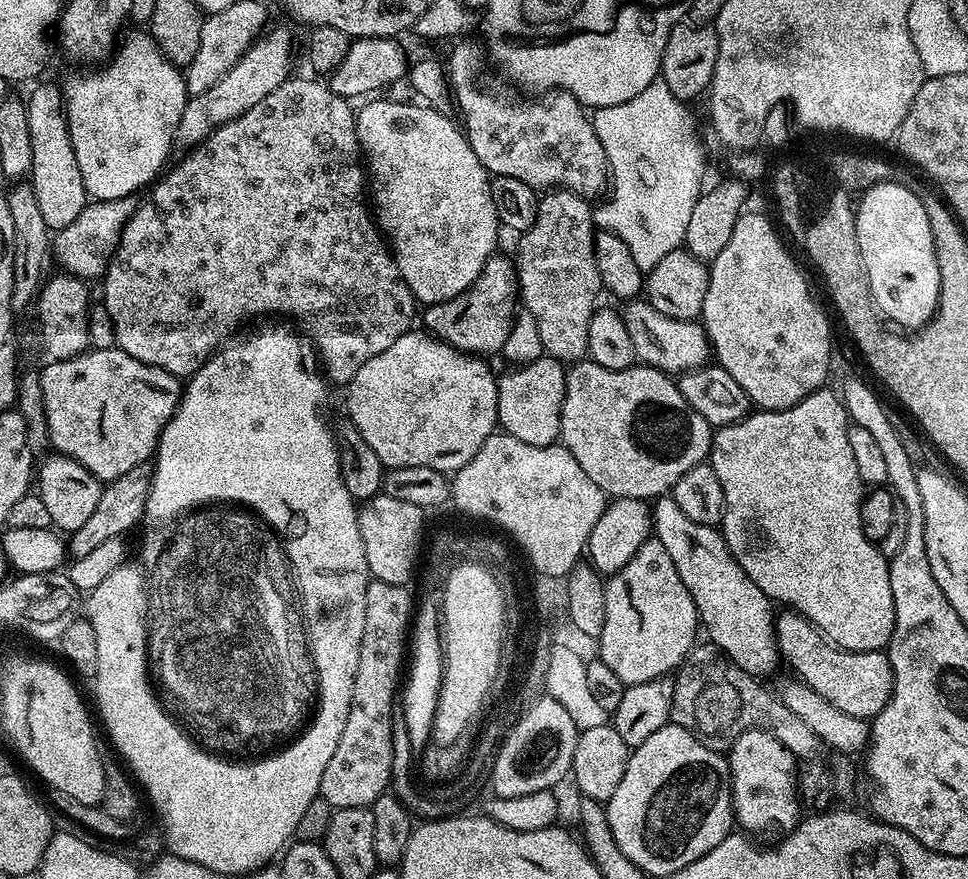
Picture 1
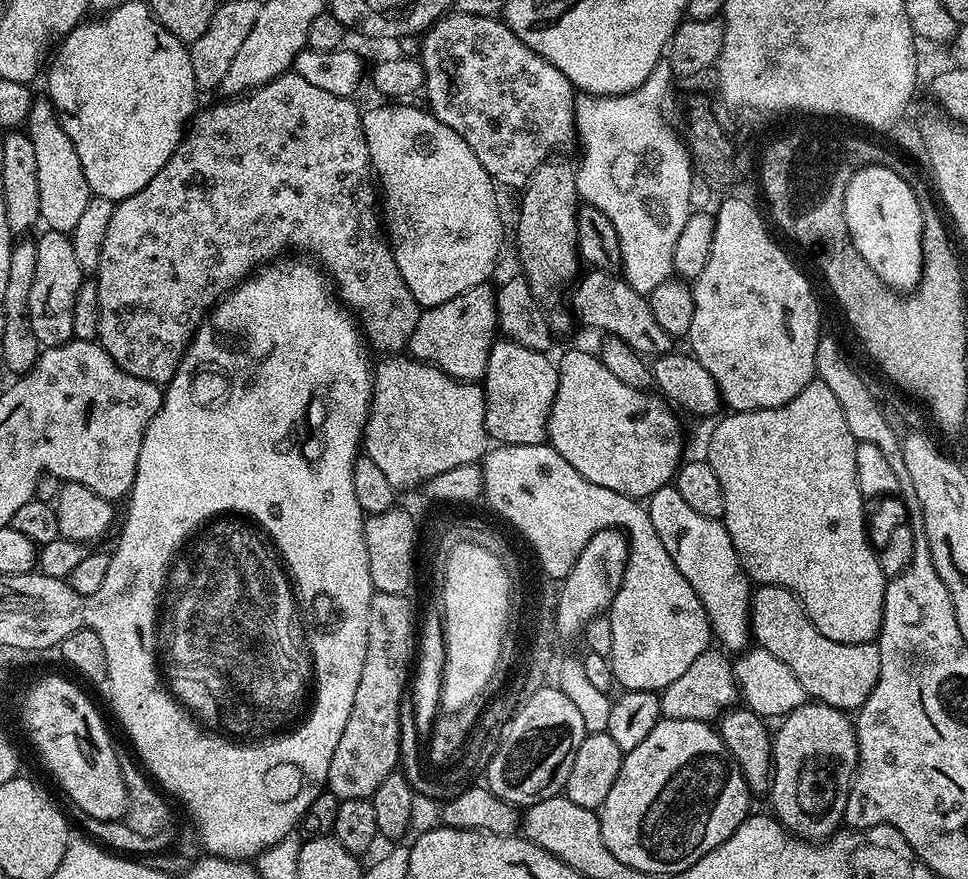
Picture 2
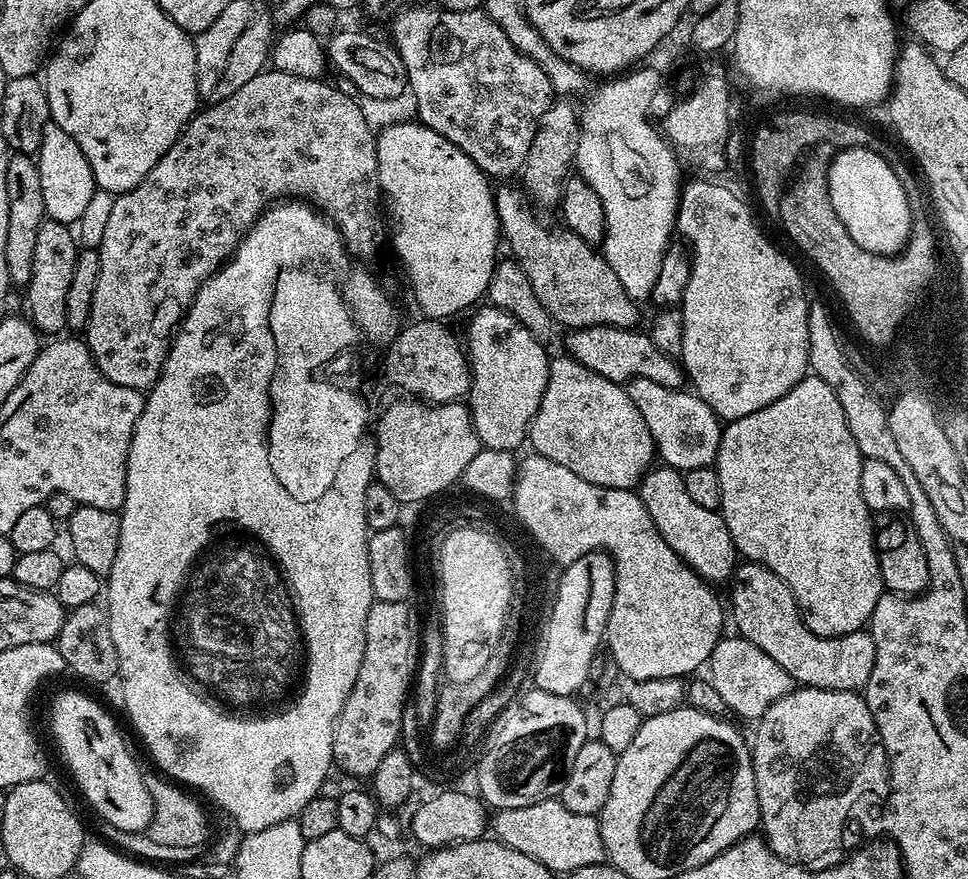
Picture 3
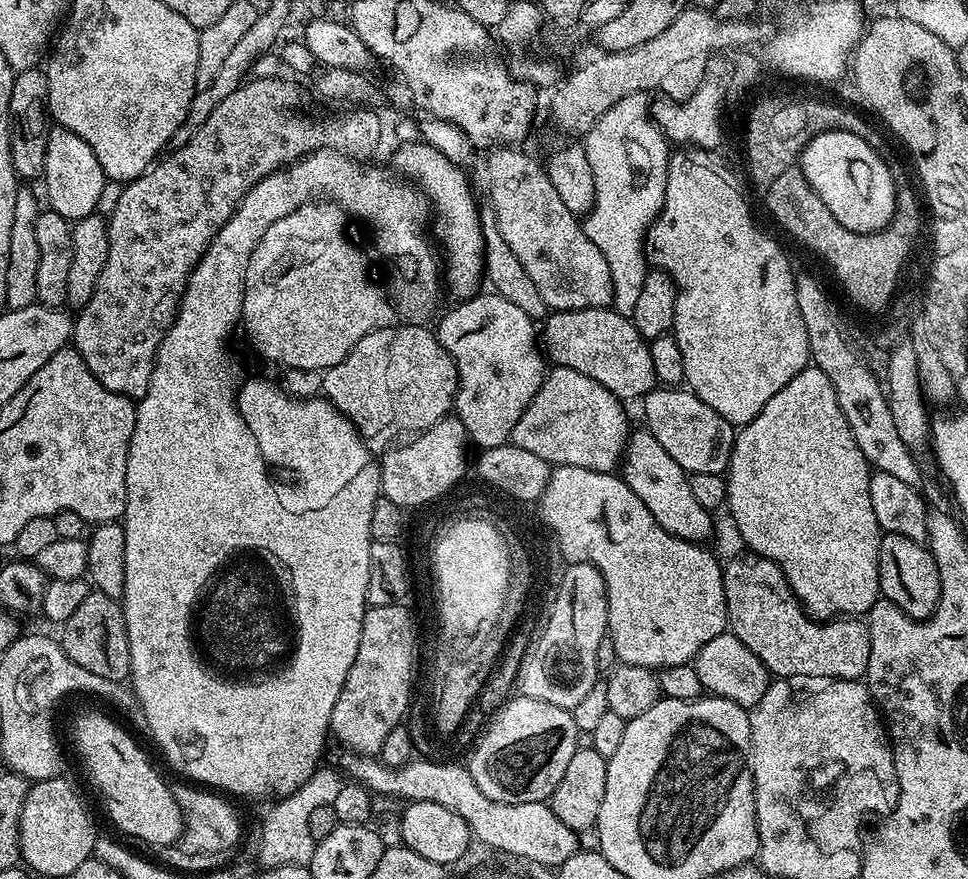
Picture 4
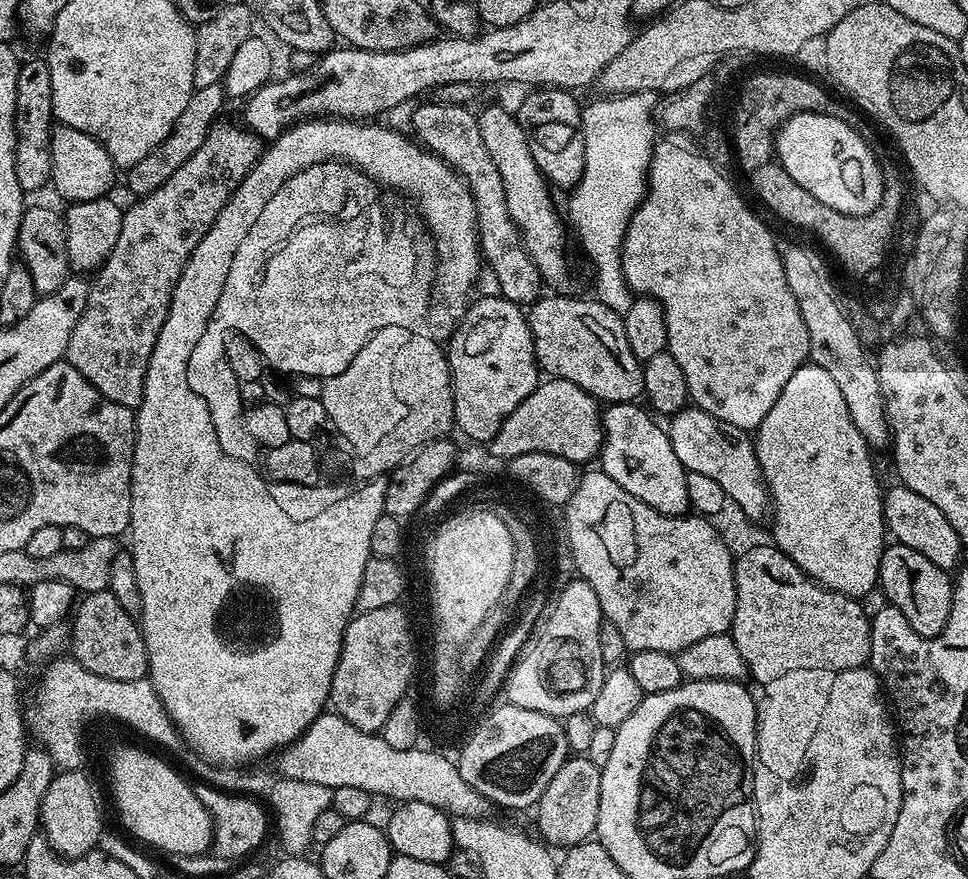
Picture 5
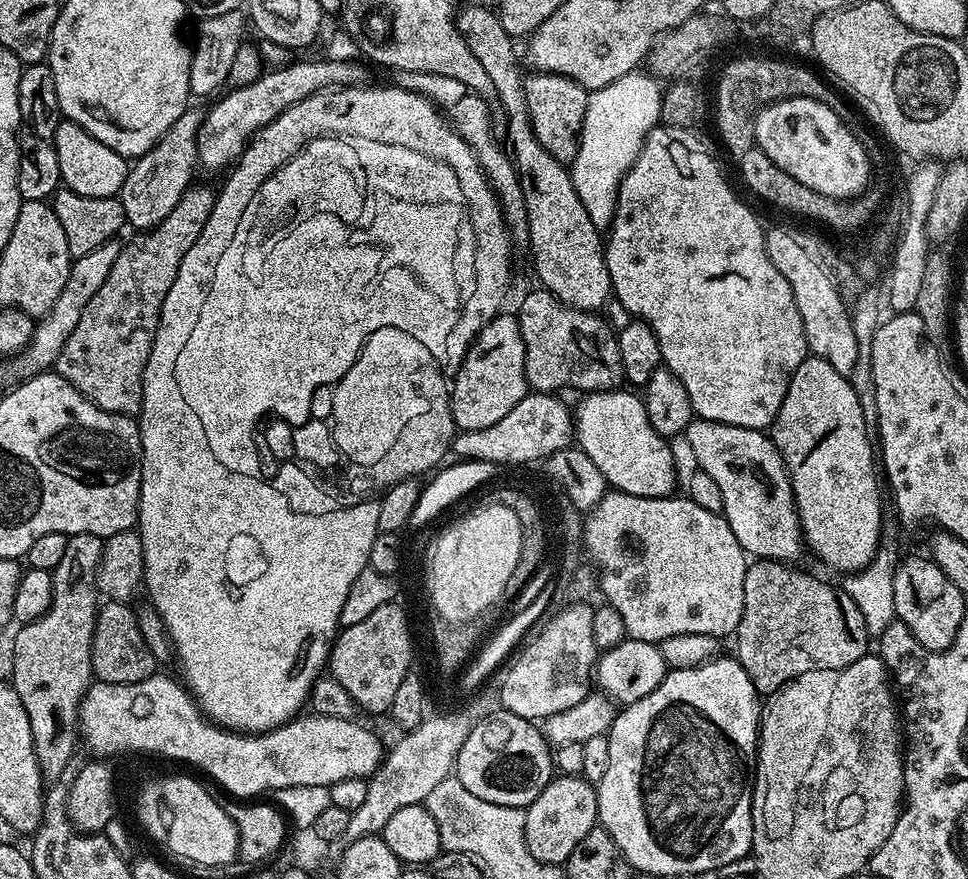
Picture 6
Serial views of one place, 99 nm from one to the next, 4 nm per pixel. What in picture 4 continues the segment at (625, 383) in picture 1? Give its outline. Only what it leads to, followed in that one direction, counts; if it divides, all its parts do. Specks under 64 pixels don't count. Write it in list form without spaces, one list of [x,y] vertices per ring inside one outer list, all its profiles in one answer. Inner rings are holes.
[[[552,366],[547,369],[538,394],[534,394],[522,418],[518,418],[518,426],[514,426],[512,431],[511,443],[522,446],[522,450],[530,450],[530,454],[538,454],[538,458],[542,458],[549,466],[569,464],[582,466],[582,470],[615,473],[621,467],[630,435],[624,408],[622,401],[610,394],[606,386],[598,386],[594,378],[586,378],[586,374],[578,374],[578,370]]]

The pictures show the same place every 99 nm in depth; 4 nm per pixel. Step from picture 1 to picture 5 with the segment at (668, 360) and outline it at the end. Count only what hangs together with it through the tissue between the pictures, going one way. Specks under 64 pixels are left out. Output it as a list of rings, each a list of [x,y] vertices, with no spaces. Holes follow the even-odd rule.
[[[488,104],[484,109],[479,109],[478,119],[482,142],[498,170],[498,175],[502,177],[502,187],[506,189],[506,204],[510,206],[510,218],[518,226],[524,249],[530,254],[534,266],[538,266],[541,281],[547,287],[549,284],[552,287],[549,289],[557,293],[575,293],[577,289],[575,282],[572,281],[572,264],[568,261],[567,254],[564,253],[564,226],[566,230],[566,224],[562,216],[562,221],[560,221],[560,216],[556,213],[556,204],[552,201],[553,189],[538,170],[538,162],[534,162],[534,154],[530,154],[530,146],[526,142],[526,134],[522,134],[522,126],[516,121],[515,115],[511,111],[507,112],[500,104]]]

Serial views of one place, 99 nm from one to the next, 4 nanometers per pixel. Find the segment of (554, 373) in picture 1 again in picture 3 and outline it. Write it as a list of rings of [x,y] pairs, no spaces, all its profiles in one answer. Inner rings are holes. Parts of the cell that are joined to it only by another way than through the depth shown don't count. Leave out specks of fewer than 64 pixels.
[[[483,307],[475,309],[464,336],[462,332],[468,371],[472,374],[466,397],[468,413],[483,447],[515,453],[516,447],[527,441],[530,422],[538,414],[542,394],[546,394],[550,355],[518,318],[501,308]]]

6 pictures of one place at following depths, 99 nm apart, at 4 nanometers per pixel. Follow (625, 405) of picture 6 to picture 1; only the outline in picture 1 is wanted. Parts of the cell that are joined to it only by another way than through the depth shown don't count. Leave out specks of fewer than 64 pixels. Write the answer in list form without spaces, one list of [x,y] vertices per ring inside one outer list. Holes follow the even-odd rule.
[[[671,495],[659,497],[650,511],[655,539],[666,546],[666,554],[670,554],[674,570],[678,570],[678,578],[682,578],[682,586],[690,590],[703,631],[708,631],[707,639],[742,670],[765,678],[778,665],[773,601],[762,594],[750,574],[738,566],[723,535],[713,525],[690,522],[690,518],[678,510]]]

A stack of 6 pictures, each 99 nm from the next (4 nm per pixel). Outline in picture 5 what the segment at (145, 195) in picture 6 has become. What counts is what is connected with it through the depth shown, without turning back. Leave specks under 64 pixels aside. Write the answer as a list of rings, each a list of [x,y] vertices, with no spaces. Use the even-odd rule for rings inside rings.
[[[223,83],[195,89],[190,101],[182,110],[181,117],[175,122],[175,126],[172,127],[172,132],[167,138],[160,142],[150,154],[146,154],[141,162],[135,163],[132,168],[127,169],[127,186],[137,196],[141,196],[152,193],[163,182],[166,182],[166,179],[170,178],[174,171],[178,170],[179,166],[182,166],[183,162],[186,162],[191,154],[194,154],[194,151],[202,146],[206,134],[209,133],[212,125],[219,119],[218,114],[222,110],[224,102],[226,103],[226,95]]]

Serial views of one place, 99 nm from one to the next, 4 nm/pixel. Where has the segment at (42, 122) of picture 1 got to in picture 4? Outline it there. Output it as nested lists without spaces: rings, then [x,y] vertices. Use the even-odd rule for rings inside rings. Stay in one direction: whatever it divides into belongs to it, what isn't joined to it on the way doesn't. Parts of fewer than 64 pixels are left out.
[[[59,126],[49,127],[42,185],[48,191],[47,207],[51,211],[62,214],[62,218],[69,222],[93,215],[97,211],[105,181],[102,166],[98,166],[98,158],[94,158],[94,150],[90,150],[90,146],[86,146],[78,134]]]

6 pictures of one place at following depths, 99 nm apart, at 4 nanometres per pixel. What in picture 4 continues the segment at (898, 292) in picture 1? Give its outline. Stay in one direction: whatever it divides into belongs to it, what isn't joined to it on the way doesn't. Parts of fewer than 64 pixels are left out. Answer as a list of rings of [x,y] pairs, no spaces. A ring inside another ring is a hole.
[[[822,132],[805,145],[798,165],[814,194],[847,230],[865,234],[881,232],[891,222],[896,209],[896,187],[891,172],[862,138],[848,132]]]

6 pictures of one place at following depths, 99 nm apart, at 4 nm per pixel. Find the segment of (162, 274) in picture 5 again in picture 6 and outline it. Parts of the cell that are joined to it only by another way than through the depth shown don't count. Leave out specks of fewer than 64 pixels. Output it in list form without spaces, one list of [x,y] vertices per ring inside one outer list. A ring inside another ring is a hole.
[[[187,188],[164,221],[134,235],[129,244],[121,247],[106,282],[86,302],[86,310],[82,310],[82,318],[78,318],[70,338],[66,338],[54,370],[94,406],[114,414],[139,417],[144,401],[144,371],[158,330],[162,302],[166,302],[166,293],[174,283],[178,266],[182,266],[186,250],[198,242],[198,234],[202,234],[215,201],[213,189]]]

